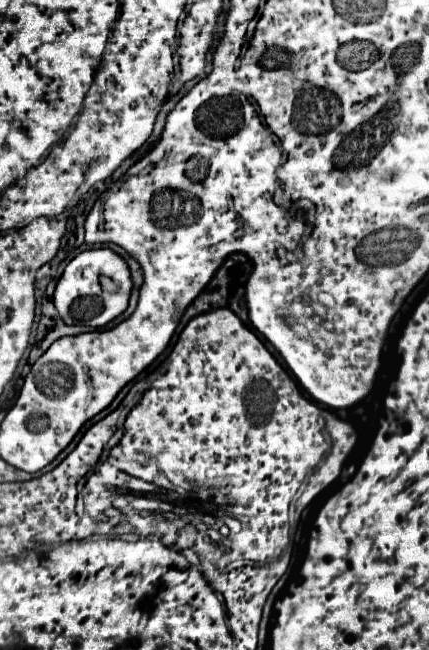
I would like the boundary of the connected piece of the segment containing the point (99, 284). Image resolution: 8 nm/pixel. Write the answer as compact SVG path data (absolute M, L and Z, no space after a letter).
M93 248L75 256L57 282L53 304L65 324L103 328L123 314L129 304L133 280L127 262L109 248Z

